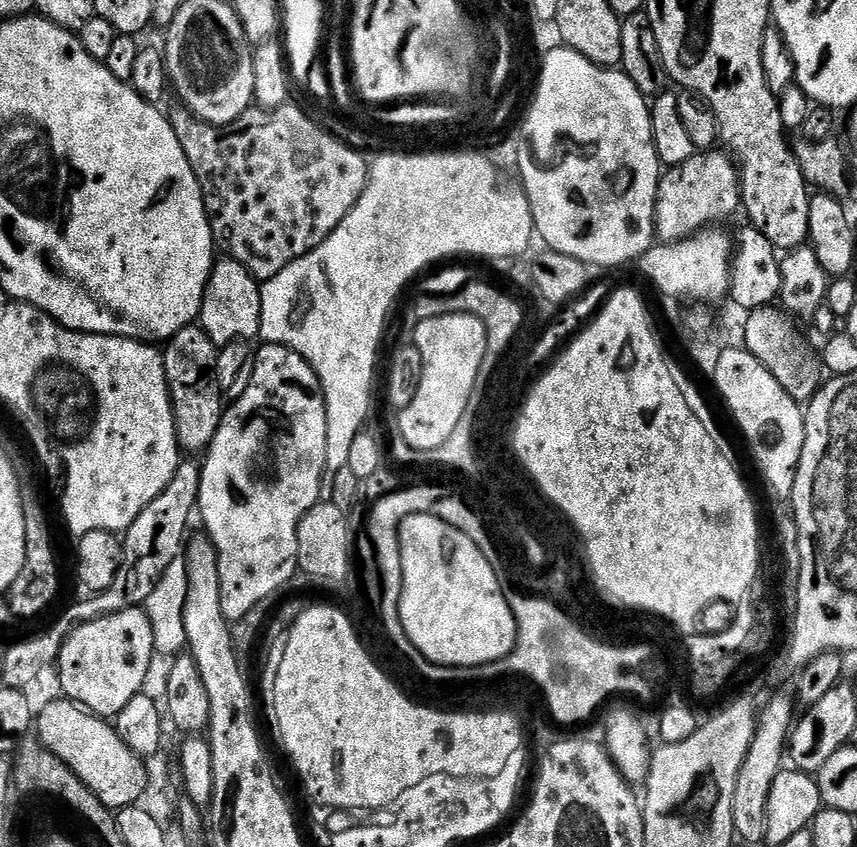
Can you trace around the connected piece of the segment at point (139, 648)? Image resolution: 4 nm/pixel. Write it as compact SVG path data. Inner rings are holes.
M143 607L122 610L118 614L110 614L98 618L94 622L77 624L64 640L60 651L58 669L60 668L60 688L67 699L88 709L93 716L115 718L130 702L130 698L141 695L145 691L144 683L148 680L148 671L152 668L152 656L156 652L154 634L150 618Z

